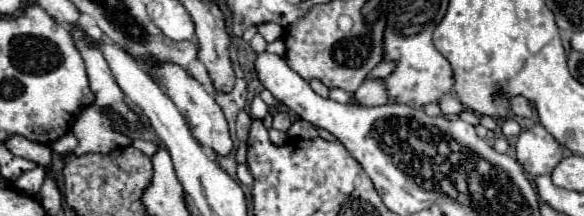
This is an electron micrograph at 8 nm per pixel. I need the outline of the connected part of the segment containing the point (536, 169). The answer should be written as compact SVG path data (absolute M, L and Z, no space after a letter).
M534 125L518 135L516 155L528 175L550 175L562 159L562 147L544 127Z

